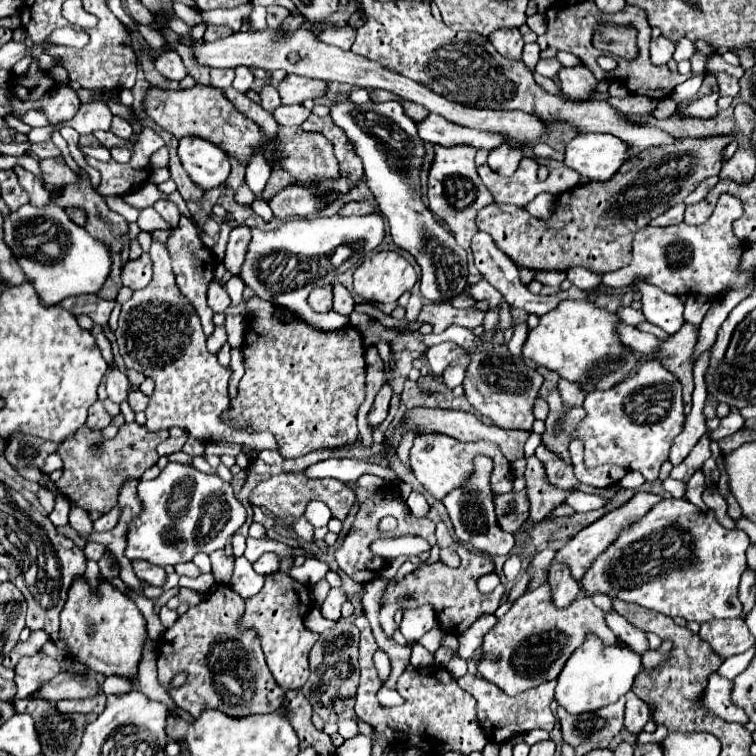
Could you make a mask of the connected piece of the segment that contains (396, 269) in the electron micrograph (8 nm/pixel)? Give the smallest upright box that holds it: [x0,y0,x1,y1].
[353,252,417,302]

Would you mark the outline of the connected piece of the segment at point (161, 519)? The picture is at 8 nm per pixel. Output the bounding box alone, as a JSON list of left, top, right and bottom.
[127,464,247,566]

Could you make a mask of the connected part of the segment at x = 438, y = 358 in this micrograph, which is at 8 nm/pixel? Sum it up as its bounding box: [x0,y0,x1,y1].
[427,342,467,376]

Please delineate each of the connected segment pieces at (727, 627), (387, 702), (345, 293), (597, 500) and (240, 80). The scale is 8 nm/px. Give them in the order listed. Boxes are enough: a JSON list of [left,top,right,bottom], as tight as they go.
[[699,618,755,658],[377,685,404,707],[333,284,355,316],[565,492,609,512],[233,66,253,92]]

